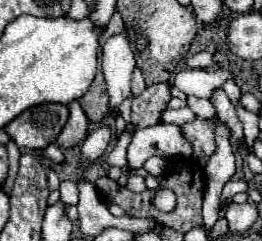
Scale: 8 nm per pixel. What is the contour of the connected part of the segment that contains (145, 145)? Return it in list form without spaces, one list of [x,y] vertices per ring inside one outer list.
[[[155,124],[149,128],[135,130],[133,140],[127,148],[127,166],[123,168],[123,176],[117,180],[119,186],[127,186],[129,172],[143,168],[145,160],[151,156],[161,156],[167,160],[189,158],[191,144],[181,136],[179,126],[175,124]]]

